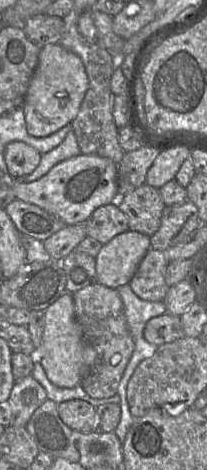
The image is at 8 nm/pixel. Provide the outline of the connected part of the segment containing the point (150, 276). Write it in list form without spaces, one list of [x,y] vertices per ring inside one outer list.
[[[150,248],[129,282],[133,292],[145,301],[163,301],[168,286],[165,281],[167,262],[163,251]]]

